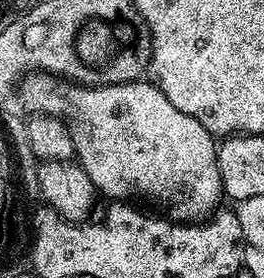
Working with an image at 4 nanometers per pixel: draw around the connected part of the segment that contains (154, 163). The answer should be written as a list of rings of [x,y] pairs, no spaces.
[[[37,72],[23,79],[23,83],[17,89],[17,96],[23,99],[23,104],[31,114],[42,113],[44,116],[56,116],[63,121],[63,125],[69,130],[69,134],[73,138],[73,146],[77,162],[87,171],[87,177],[93,182],[96,193],[103,192],[115,202],[127,202],[131,196],[152,196],[161,207],[167,208],[166,215],[176,222],[198,222],[216,211],[219,196],[224,195],[223,183],[221,182],[221,174],[217,166],[217,140],[211,135],[209,130],[205,130],[205,126],[201,126],[201,122],[197,122],[197,118],[189,118],[189,114],[181,114],[181,110],[177,110],[177,106],[173,106],[173,102],[169,102],[169,98],[165,98],[165,94],[161,94],[161,90],[155,84],[148,82],[146,79],[140,78],[129,82],[128,84],[73,84],[70,80],[62,79],[58,76],[51,75],[50,72]]]

